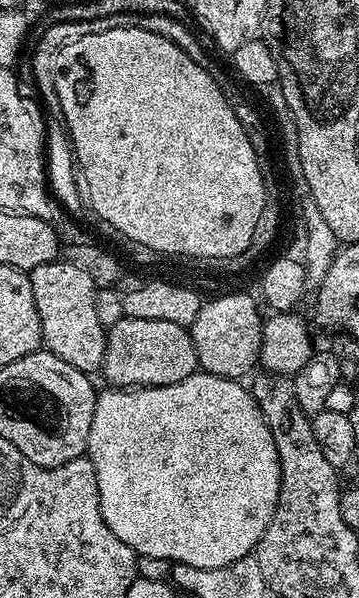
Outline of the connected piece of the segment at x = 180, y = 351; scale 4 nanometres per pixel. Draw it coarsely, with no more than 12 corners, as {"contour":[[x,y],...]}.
{"contour":[[125,316],[105,333],[99,372],[113,388],[183,382],[192,331]]}

